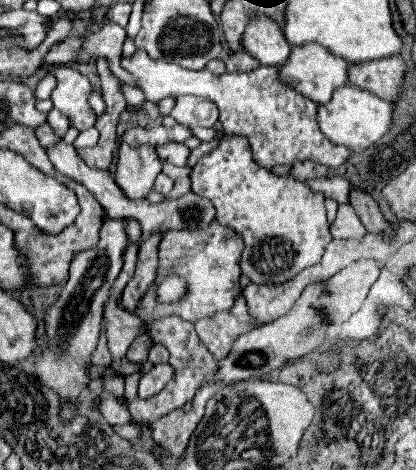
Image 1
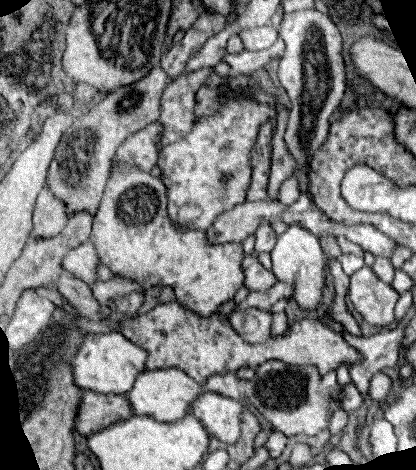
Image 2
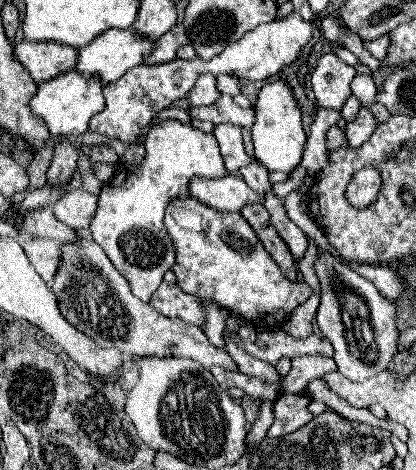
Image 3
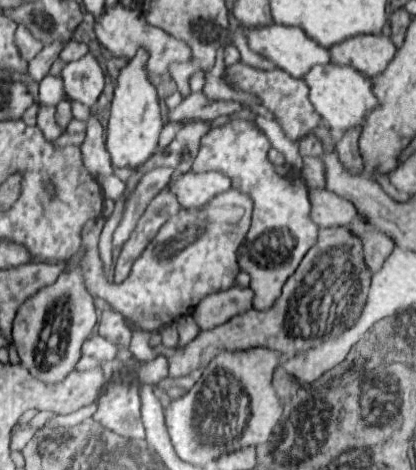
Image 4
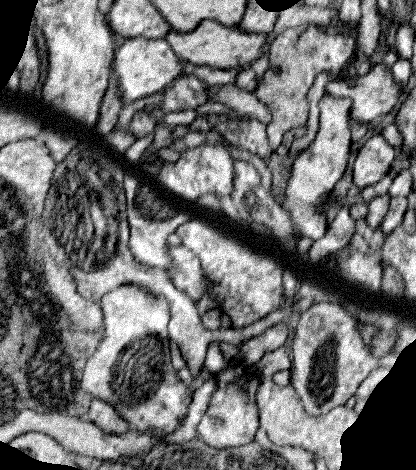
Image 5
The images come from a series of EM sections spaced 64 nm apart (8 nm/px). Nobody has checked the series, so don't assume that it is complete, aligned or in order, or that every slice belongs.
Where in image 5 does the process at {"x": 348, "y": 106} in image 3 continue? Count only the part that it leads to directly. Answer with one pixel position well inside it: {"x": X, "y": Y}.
{"x": 378, "y": 208}

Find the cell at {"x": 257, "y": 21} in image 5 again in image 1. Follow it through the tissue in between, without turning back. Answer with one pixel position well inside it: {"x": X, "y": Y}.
{"x": 263, "y": 39}

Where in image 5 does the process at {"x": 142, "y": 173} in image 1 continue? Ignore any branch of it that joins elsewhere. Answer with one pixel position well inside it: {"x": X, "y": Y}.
{"x": 315, "y": 171}

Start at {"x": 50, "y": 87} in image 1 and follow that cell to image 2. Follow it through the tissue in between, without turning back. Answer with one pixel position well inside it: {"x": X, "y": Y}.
{"x": 401, "y": 307}

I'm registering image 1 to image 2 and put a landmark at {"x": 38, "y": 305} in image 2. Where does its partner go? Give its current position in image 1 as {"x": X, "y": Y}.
{"x": 396, "y": 190}

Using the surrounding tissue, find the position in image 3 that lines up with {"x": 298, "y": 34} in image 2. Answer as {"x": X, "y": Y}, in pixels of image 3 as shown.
{"x": 349, "y": 355}

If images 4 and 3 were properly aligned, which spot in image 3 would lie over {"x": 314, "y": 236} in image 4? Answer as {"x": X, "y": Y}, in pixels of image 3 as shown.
{"x": 101, "y": 236}

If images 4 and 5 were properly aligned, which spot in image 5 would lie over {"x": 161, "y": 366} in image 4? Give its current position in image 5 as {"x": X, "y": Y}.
{"x": 209, "y": 352}

